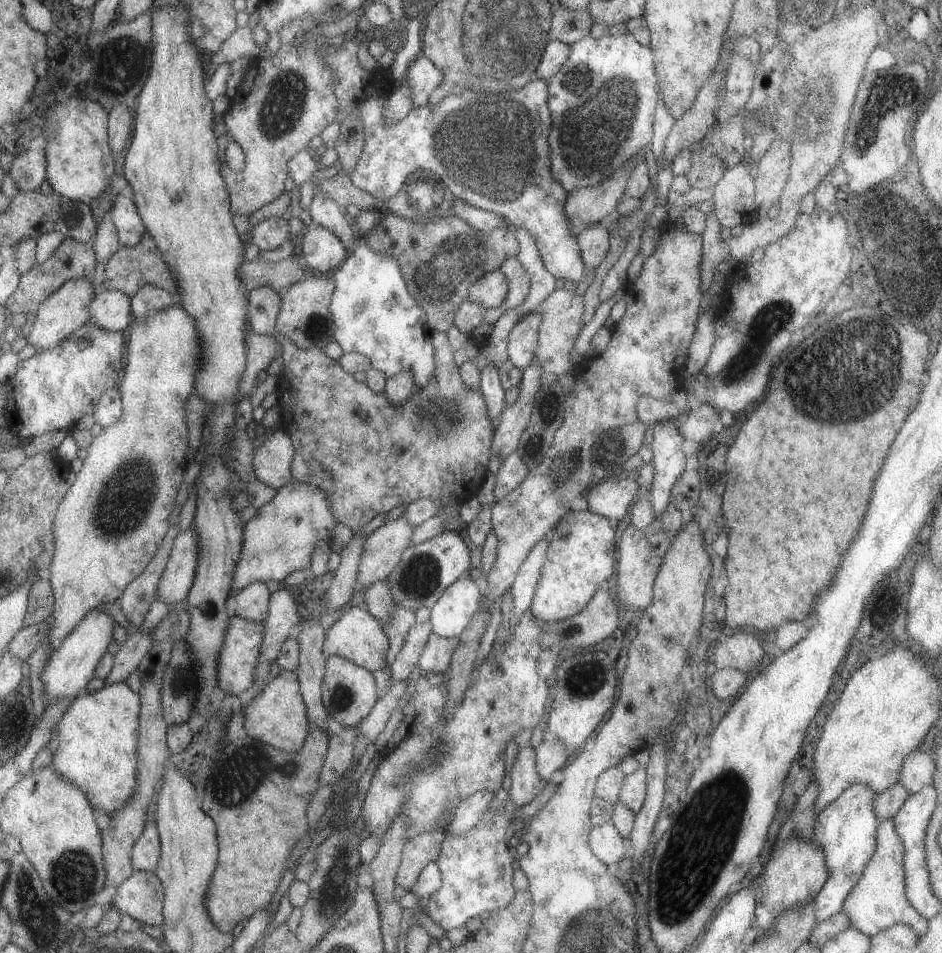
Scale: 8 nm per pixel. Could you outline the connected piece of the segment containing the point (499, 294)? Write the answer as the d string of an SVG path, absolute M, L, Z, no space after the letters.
M497 268L493 272L483 274L479 280L475 280L469 286L469 302L475 302L479 306L483 306L485 310L501 306L501 302L507 296L507 278L503 276L503 272Z

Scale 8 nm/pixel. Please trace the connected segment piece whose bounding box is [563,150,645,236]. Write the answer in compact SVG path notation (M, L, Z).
M641 150L629 162L625 162L625 166L619 172L615 172L611 178L603 180L595 188L579 188L567 196L563 204L563 212L573 236L577 236L589 226L603 224L611 218L611 214L615 212L615 206L625 194L629 174L637 166L637 162L643 160L643 154L645 150Z

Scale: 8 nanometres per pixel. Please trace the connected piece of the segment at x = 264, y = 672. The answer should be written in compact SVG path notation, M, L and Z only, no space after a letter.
M281 586L281 590L277 590L275 594L271 594L271 598L269 598L269 610L267 610L267 616L265 616L265 620L263 620L261 624L263 624L263 640L261 640L261 652L259 652L259 658L257 658L257 672L255 672L253 686L251 686L249 690L245 690L243 694L239 694L239 698L241 698L243 702L241 702L239 706L235 706L233 714L231 714L231 716L227 718L227 722L225 722L225 728L227 728L227 724L231 722L233 716L241 716L241 718L245 718L245 706L243 706L243 704L245 704L247 700L253 700L253 698L255 698L257 694L261 694L261 690L267 686L265 680L267 680L267 676L269 676L269 666L275 664L275 658L279 656L283 642L289 638L287 632L289 632L295 624L299 624L299 614L297 614L295 596L293 596L287 588Z

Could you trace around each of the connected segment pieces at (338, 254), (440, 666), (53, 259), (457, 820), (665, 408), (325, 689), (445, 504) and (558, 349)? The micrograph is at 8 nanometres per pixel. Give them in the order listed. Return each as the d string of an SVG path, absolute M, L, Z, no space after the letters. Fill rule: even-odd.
M311 226L303 230L301 238L301 262L315 274L329 274L333 268L341 266L347 258L347 250L341 240L321 226Z
M431 634L415 666L421 668L425 678L431 678L431 680L445 678L445 672L449 670L451 654L455 652L457 644L459 644L457 638L441 638Z
M65 238L57 250L53 252L53 256L49 256L45 262L41 264L33 264L31 270L27 270L17 284L17 290L13 290L13 294L7 298L7 302L3 304L7 314L15 314L15 312L23 312L23 314L35 314L37 308L41 306L41 302L45 302L45 298L49 298L55 290L59 290L65 282L69 280L77 280L77 278L85 278L89 280L93 270L95 270L97 262L95 262L95 252L93 252L93 242L79 242L75 238Z
M477 792L477 794L471 794L469 798L465 798L463 802L459 802L455 818L451 820L445 836L449 836L449 838L459 836L459 834L467 832L469 828L473 828L479 822L479 818L489 810L491 800L493 800L491 792Z
M683 388L673 392L673 396L669 396L669 400L641 396L635 404L637 420L647 426L653 426L655 422L663 422L663 420L679 422L687 410L689 410L689 398L683 392Z
M329 656L325 660L325 676L321 684L321 702L327 710L327 716L335 722L339 722L345 730L355 730L357 724L369 714L373 704L379 700L379 694L375 692L373 674L341 656Z
M433 332L433 376L423 388L415 388L415 392L401 406L393 406L385 392L377 394L365 384L353 380L351 374L371 370L371 360L367 356L343 354L339 360L331 360L319 348L301 350L285 338L277 338L277 342L281 344L283 370L275 390L283 404L283 430L289 434L295 450L291 480L321 490L327 496L337 524L345 524L353 532L377 514L409 506L415 500L439 502L441 506L435 516L443 520L443 530L459 532L463 528L459 506L475 498L487 478L489 448L495 430L491 426L483 394L467 388L461 380L459 368L453 362L455 350L449 346L447 334Z
M553 290L535 310L529 314L537 312L541 316L541 324L537 328L537 346L535 346L535 362L543 368L543 374L557 374L565 376L571 372L571 352L575 348L575 340L583 328L583 296L577 296L575 292L567 290Z

